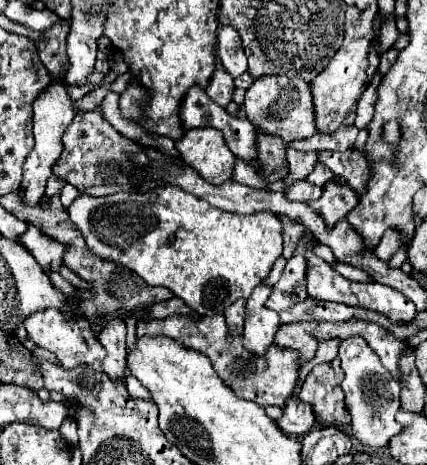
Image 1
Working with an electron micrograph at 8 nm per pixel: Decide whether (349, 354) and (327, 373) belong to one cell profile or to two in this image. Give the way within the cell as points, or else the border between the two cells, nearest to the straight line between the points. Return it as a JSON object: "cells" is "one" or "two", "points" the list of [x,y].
{"cells":"two","points":[[337,357],[340,359],[341,371],[344,373],[341,387],[345,396],[345,411],[349,412],[350,417],[349,432]]}

